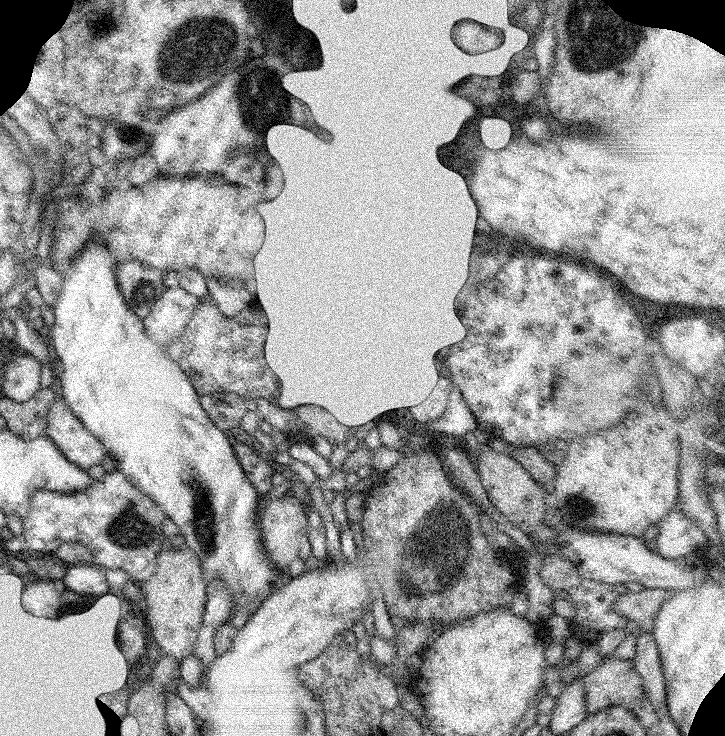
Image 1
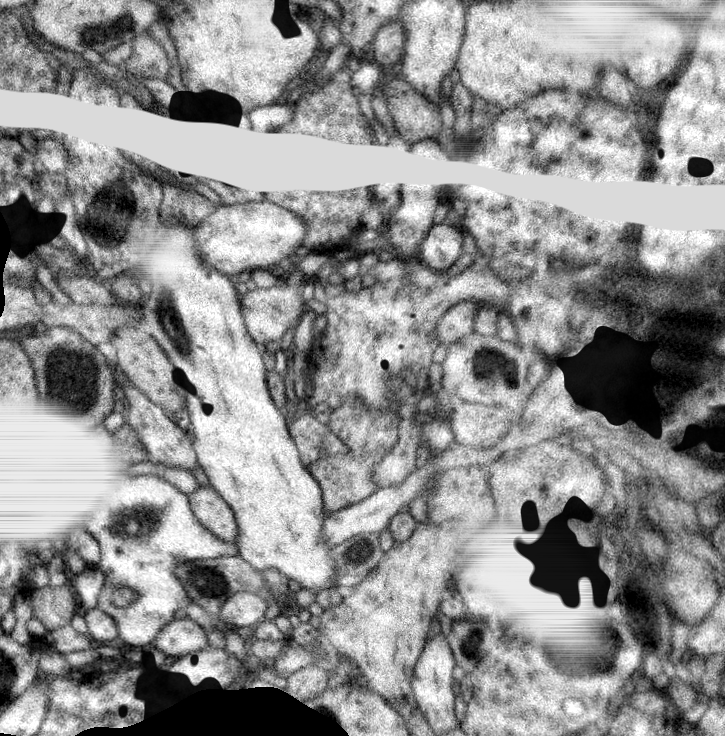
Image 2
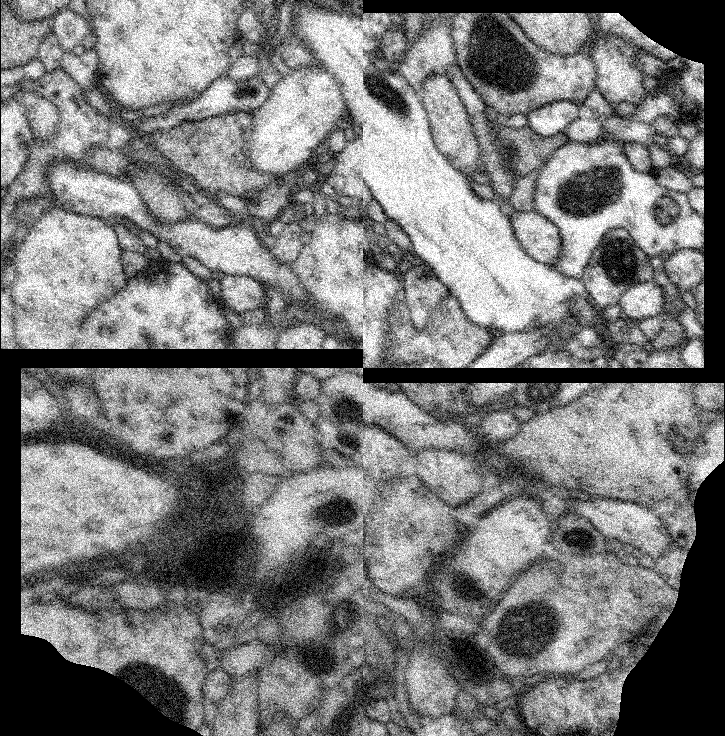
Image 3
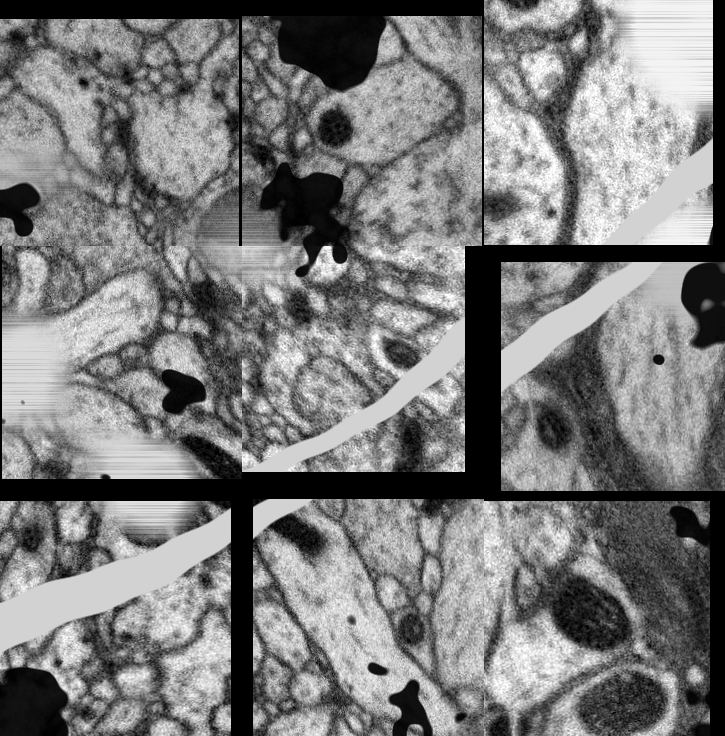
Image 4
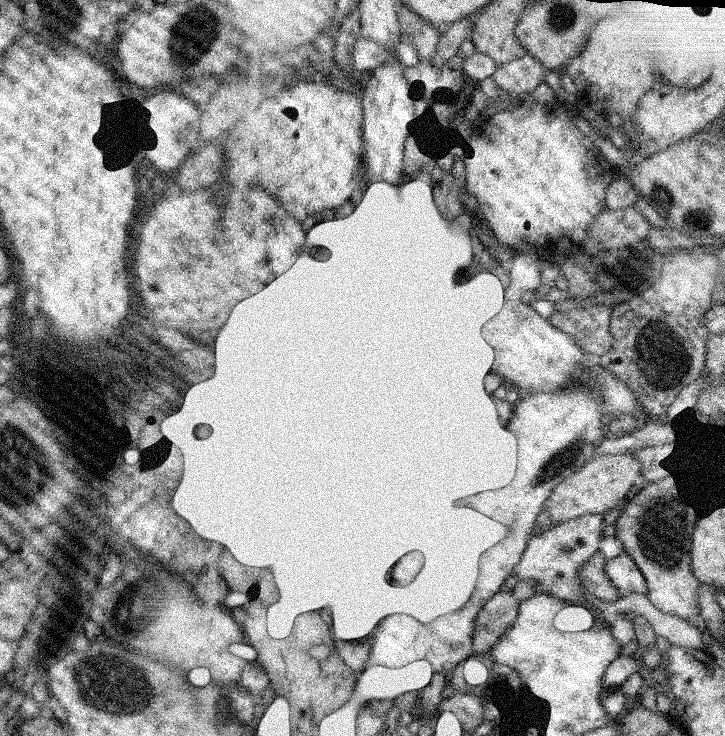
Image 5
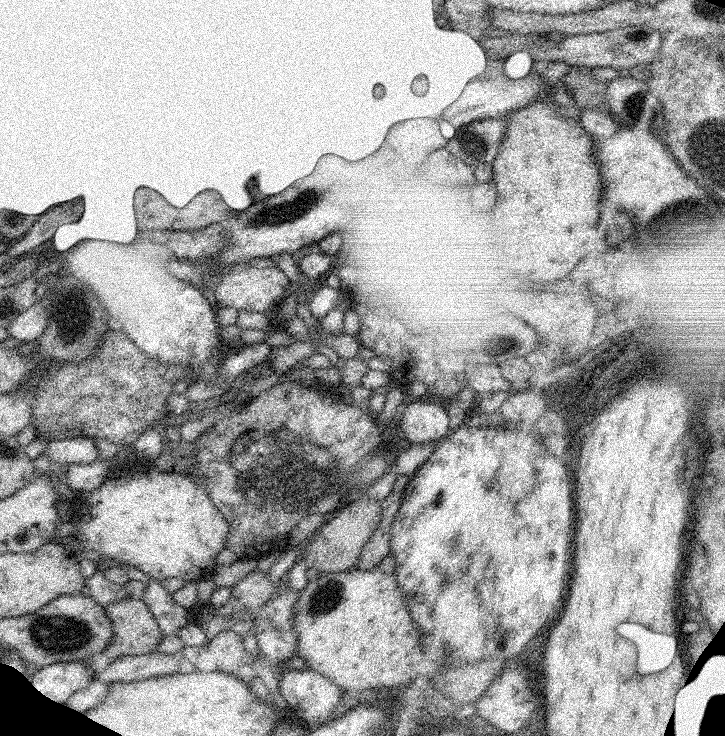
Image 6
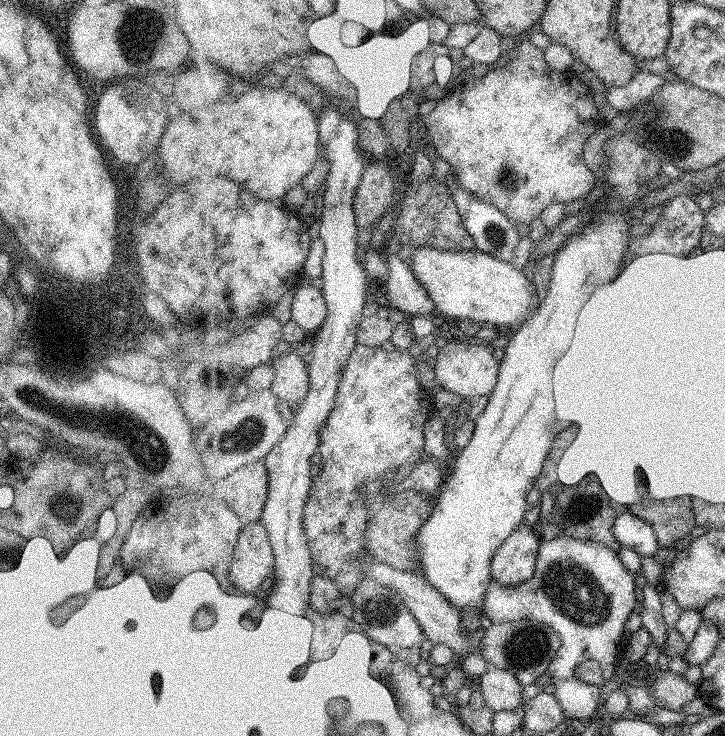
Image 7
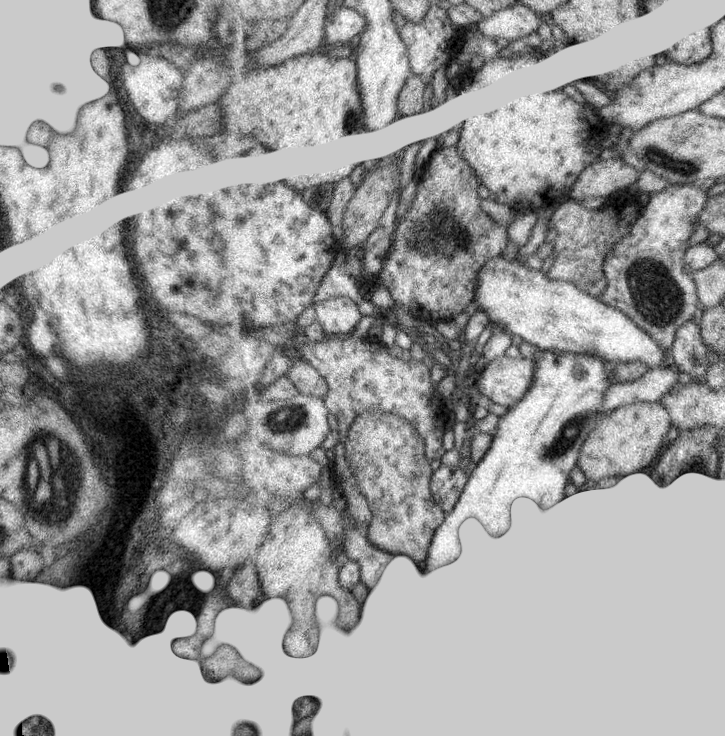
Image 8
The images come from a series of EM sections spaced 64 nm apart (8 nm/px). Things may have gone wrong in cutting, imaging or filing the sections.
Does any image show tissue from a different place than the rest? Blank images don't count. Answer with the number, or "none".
none

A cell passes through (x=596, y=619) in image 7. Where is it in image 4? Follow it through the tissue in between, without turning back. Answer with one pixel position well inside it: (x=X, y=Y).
(x=192, y=671)

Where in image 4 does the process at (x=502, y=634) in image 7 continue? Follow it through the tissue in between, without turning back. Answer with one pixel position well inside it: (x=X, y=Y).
(x=274, y=674)

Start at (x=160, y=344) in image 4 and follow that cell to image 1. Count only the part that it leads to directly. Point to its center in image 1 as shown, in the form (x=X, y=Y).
(x=283, y=526)

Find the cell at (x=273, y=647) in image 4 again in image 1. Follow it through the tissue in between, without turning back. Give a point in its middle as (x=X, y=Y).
(x=67, y=436)

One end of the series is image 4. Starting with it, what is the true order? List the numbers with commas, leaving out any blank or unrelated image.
4, 6, 1, 8, 5, 2, 3, 7

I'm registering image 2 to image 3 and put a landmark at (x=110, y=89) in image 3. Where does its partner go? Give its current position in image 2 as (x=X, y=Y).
(x=310, y=22)

